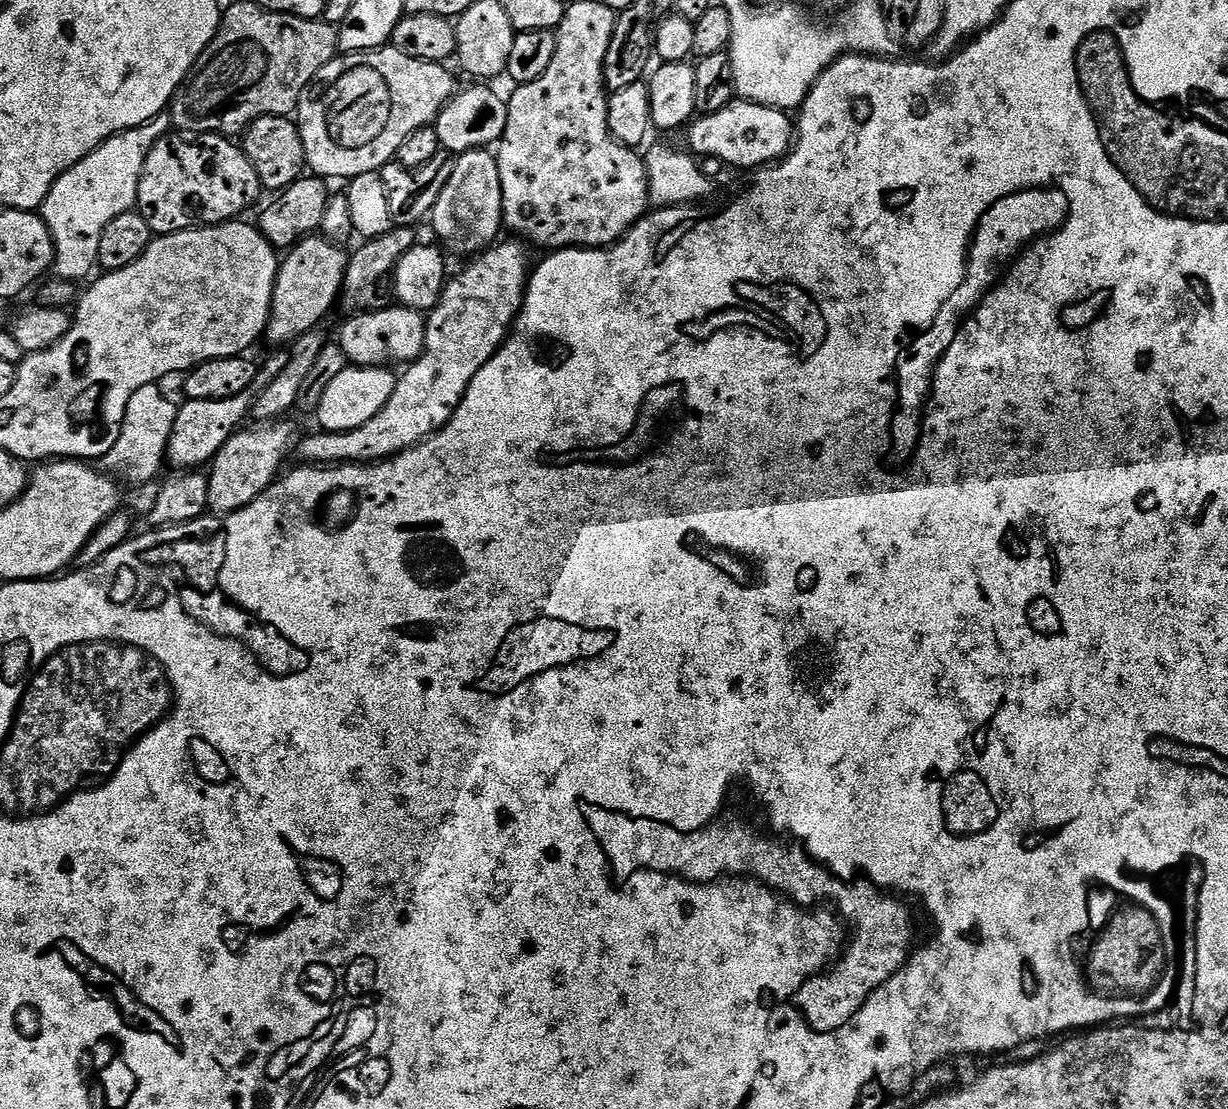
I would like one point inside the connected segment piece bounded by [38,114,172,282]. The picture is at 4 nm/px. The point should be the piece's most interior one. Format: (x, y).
(82, 202)

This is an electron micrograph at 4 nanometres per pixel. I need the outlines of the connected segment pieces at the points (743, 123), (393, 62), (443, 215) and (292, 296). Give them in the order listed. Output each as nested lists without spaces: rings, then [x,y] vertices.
[[[733,98],[722,110],[697,115],[691,121],[687,147],[697,157],[713,156],[725,166],[755,170],[777,163],[792,150],[794,120],[785,109],[771,108],[753,100]]]
[[[395,46],[377,48],[374,52],[349,52],[337,55],[336,59],[331,60],[317,74],[315,80],[312,81],[312,87],[304,93],[304,97],[300,100],[298,123],[302,134],[302,144],[306,146],[306,165],[315,175],[321,178],[333,176],[334,179],[341,180],[341,182],[352,180],[358,174],[379,172],[384,165],[393,163],[396,160],[396,152],[402,146],[402,142],[406,142],[406,138],[410,138],[410,134],[414,134],[414,130],[422,130],[435,125],[438,114],[447,106],[449,100],[456,95],[457,91],[458,83],[456,84],[456,80],[452,77],[452,72],[448,69],[448,66],[434,60],[419,60],[410,54],[402,54],[402,50],[398,50]]]
[[[476,148],[473,152],[461,152],[455,157],[450,182],[446,182],[430,217],[430,225],[441,240],[439,243],[449,253],[468,256],[464,258],[475,257],[491,248],[501,239],[504,228],[502,178],[498,174],[498,159],[490,153]]]
[[[313,234],[304,237],[281,259],[266,333],[266,340],[276,344],[272,346],[291,345],[302,334],[325,323],[324,315],[338,304],[348,269],[349,253],[344,253],[340,248],[343,247],[339,243],[323,235]]]

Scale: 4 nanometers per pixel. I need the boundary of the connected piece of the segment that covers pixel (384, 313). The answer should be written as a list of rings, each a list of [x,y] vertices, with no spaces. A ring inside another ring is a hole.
[[[395,306],[379,310],[364,310],[352,314],[340,328],[338,343],[349,365],[362,368],[377,366],[407,366],[422,355],[426,342],[426,316],[412,308]]]

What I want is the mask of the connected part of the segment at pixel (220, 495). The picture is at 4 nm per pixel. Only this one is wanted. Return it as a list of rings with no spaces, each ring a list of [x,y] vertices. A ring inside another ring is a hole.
[[[281,418],[253,423],[253,428],[241,427],[228,439],[226,446],[218,450],[206,472],[208,506],[215,515],[225,516],[250,506],[250,502],[260,499],[260,495],[276,483],[282,472],[280,467],[283,466],[288,451],[291,448],[293,451],[297,439],[296,428],[290,421],[291,419]]]

